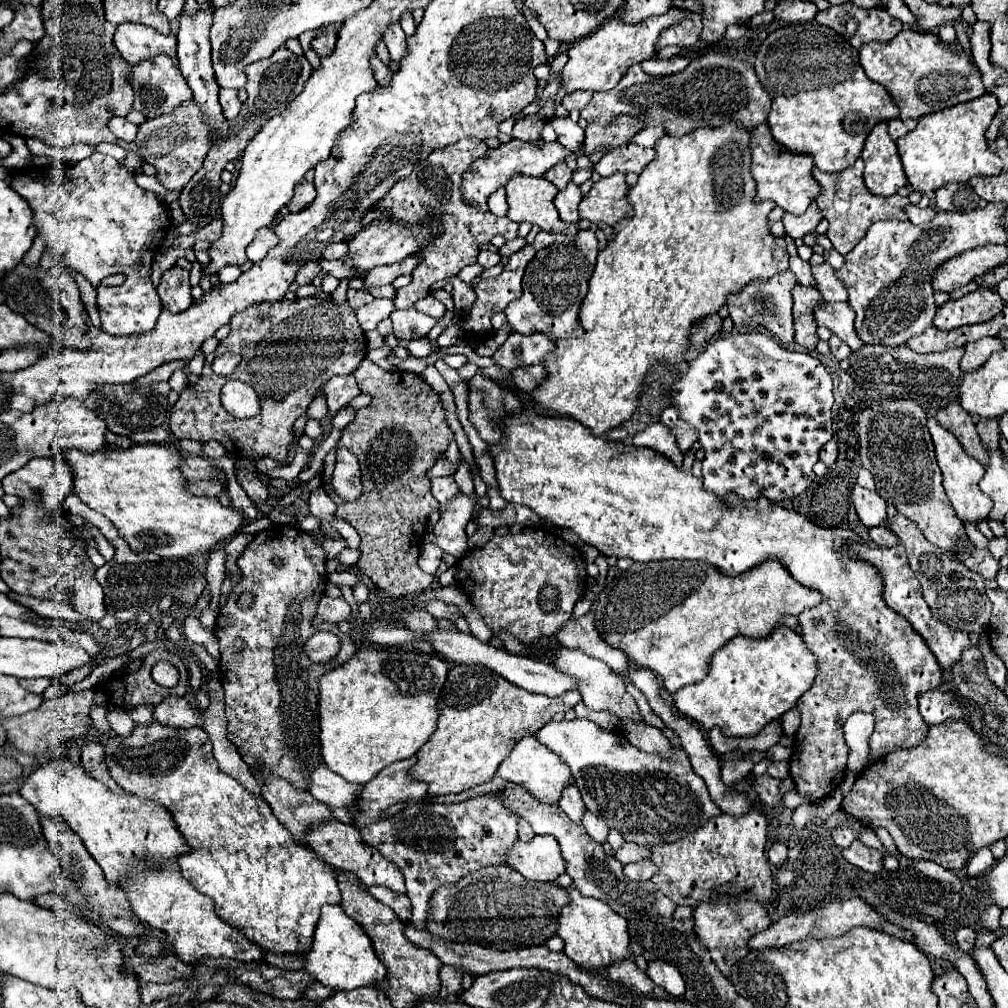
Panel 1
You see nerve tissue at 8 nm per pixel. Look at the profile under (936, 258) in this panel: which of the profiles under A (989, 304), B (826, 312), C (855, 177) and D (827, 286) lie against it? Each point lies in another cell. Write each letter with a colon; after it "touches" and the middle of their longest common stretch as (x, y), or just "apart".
A: touches (934, 315)
B: touches (853, 322)
C: touches (868, 230)
D: touches (843, 284)

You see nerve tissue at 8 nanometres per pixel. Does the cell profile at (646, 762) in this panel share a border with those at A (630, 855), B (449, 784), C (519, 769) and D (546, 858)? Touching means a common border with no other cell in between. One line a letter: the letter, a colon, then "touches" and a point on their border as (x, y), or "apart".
A: touches (636, 843)
B: touches (542, 726)
C: touches (557, 754)
D: apart

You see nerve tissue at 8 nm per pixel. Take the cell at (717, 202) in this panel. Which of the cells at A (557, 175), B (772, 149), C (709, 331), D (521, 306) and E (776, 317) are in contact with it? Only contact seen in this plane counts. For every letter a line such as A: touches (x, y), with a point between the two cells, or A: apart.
A: apart
B: touches (754, 178)
C: touches (695, 324)
D: touches (582, 304)
E: touches (753, 281)

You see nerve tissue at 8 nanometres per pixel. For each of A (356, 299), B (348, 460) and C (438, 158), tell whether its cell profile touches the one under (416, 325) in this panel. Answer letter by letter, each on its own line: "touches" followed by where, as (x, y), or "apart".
A: apart
B: apart
C: touches (404, 308)

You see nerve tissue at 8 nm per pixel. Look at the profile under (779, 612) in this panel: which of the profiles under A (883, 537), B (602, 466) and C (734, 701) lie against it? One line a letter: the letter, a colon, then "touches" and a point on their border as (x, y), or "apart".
A: apart
B: touches (746, 570)
C: touches (721, 647)

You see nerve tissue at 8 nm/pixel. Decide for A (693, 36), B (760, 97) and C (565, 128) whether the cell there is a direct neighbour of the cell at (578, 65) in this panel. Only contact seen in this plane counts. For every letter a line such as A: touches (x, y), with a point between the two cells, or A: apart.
A: touches (669, 28)
B: touches (618, 80)
C: apart

